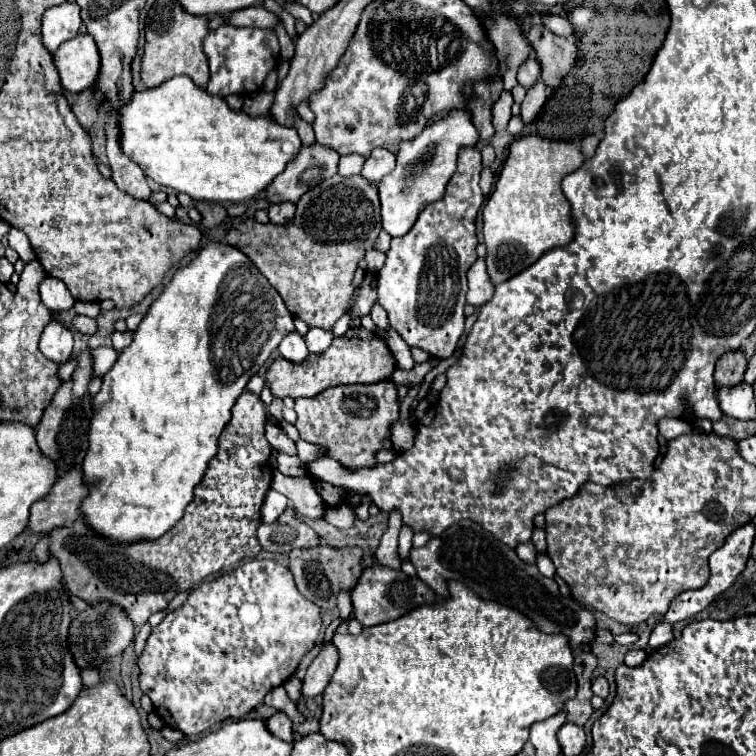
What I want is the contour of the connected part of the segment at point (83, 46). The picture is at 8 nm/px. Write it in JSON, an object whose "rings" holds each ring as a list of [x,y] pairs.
{"rings":[[[79,34],[73,40],[63,42],[53,60],[61,78],[61,86],[75,94],[93,86],[101,68],[99,50],[91,34]]]}

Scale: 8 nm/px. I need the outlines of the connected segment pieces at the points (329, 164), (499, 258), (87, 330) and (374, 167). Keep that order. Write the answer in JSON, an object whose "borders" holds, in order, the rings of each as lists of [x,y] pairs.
{"borders":[[[[313,144],[313,148],[301,148],[299,156],[287,164],[287,168],[263,190],[265,198],[271,204],[281,202],[293,202],[297,204],[299,198],[315,188],[325,178],[331,178],[337,174],[337,162],[339,154],[335,150]]],[[[523,136],[511,144],[509,156],[495,184],[495,190],[491,192],[483,208],[483,238],[487,246],[485,264],[487,264],[487,274],[493,284],[501,284],[513,278],[515,274],[529,268],[539,256],[543,256],[543,252],[557,248],[557,246],[565,246],[573,240],[575,228],[571,222],[571,208],[561,192],[561,180],[563,176],[579,168],[583,160],[585,160],[583,154],[573,142],[557,142],[557,140],[541,138],[541,136]]],[[[75,316],[73,326],[81,334],[95,334],[97,332],[97,320],[89,318],[89,316]]],[[[375,148],[375,152],[371,152],[371,156],[365,162],[361,176],[373,184],[379,184],[379,180],[385,174],[393,172],[393,168],[395,168],[395,154],[391,154],[389,150],[383,150],[383,148]]]]}

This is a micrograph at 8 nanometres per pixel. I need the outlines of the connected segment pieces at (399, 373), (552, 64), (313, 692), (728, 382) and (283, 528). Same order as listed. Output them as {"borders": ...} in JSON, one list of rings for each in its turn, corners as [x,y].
{"borders":[[[[429,358],[427,362],[421,362],[421,364],[417,364],[415,362],[415,366],[411,368],[411,370],[395,370],[393,372],[393,382],[395,384],[405,384],[405,386],[419,386],[421,382],[423,382],[423,378],[425,378],[425,374],[427,372],[431,372],[437,364],[439,364],[441,360],[439,358]]],[[[537,24],[529,30],[527,40],[531,42],[537,60],[541,62],[543,74],[547,86],[559,86],[561,78],[571,70],[577,58],[577,46],[571,38],[557,36],[549,32],[543,24]]],[[[325,644],[323,650],[319,652],[319,656],[307,668],[307,674],[305,674],[303,684],[301,684],[301,696],[303,698],[315,698],[315,696],[323,694],[325,686],[329,684],[329,680],[333,676],[337,662],[339,662],[339,656],[335,652],[335,646]]],[[[727,352],[717,360],[715,366],[715,386],[723,388],[723,386],[737,386],[743,382],[743,374],[747,368],[747,360],[743,356],[743,352]]],[[[287,508],[275,524],[261,524],[257,528],[257,540],[263,550],[291,552],[293,548],[313,548],[319,544],[319,536],[313,528],[301,522],[293,508]]]]}

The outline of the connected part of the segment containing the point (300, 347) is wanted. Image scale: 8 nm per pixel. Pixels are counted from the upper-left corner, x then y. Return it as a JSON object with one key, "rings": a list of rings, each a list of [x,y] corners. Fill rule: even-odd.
{"rings":[[[297,330],[289,332],[289,334],[281,340],[279,352],[281,352],[281,356],[283,356],[285,360],[291,360],[291,362],[299,362],[299,360],[303,360],[303,358],[309,356],[309,350],[307,350],[307,346],[305,346],[305,340],[303,340],[303,336],[301,336]]]}

